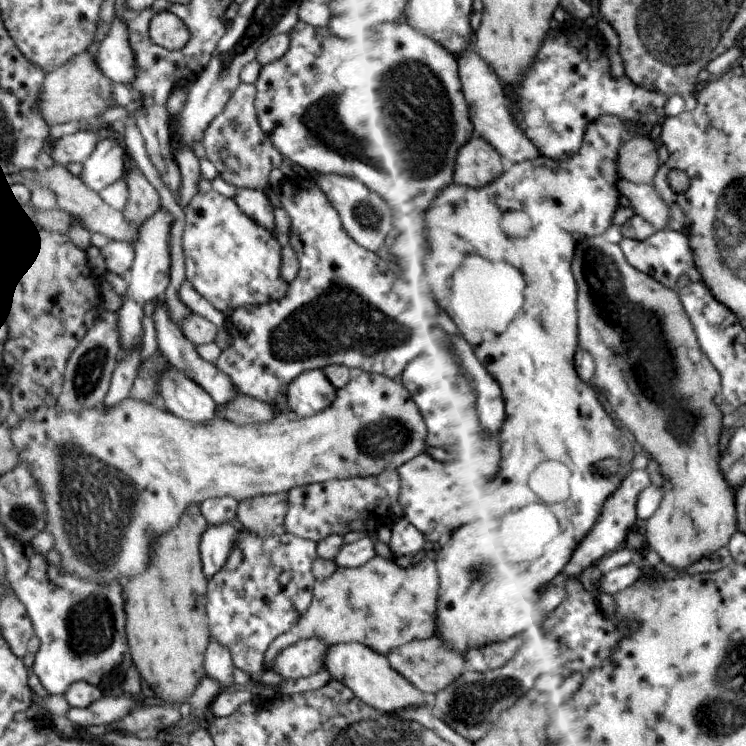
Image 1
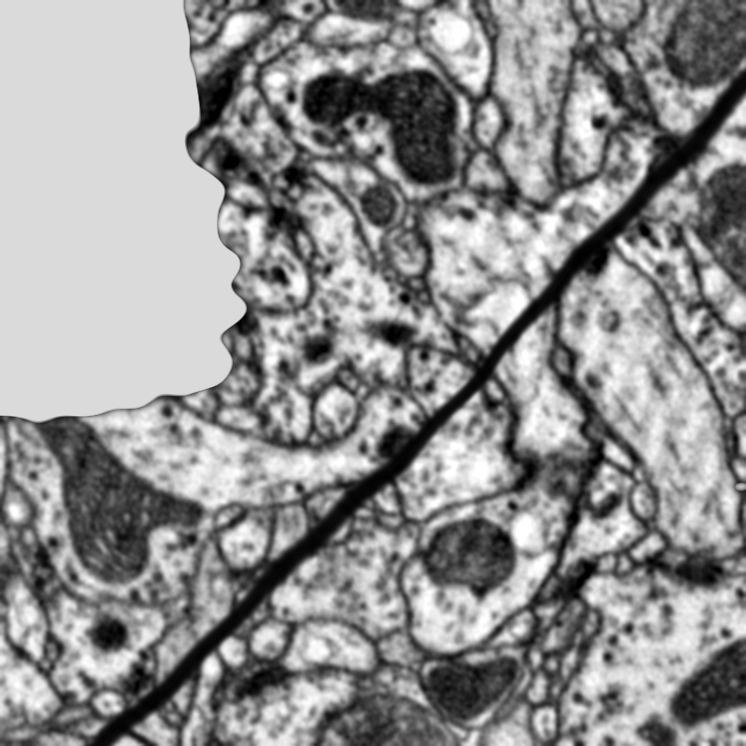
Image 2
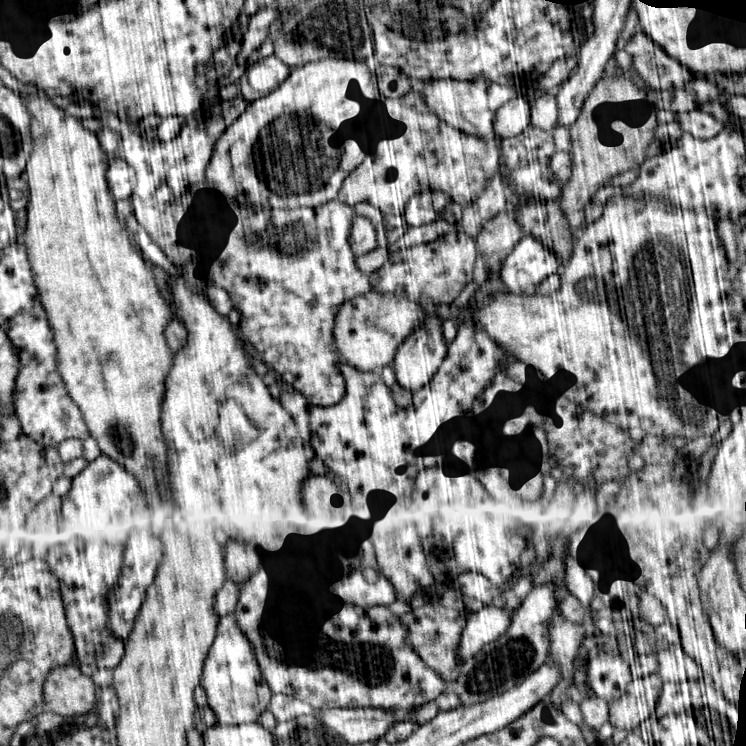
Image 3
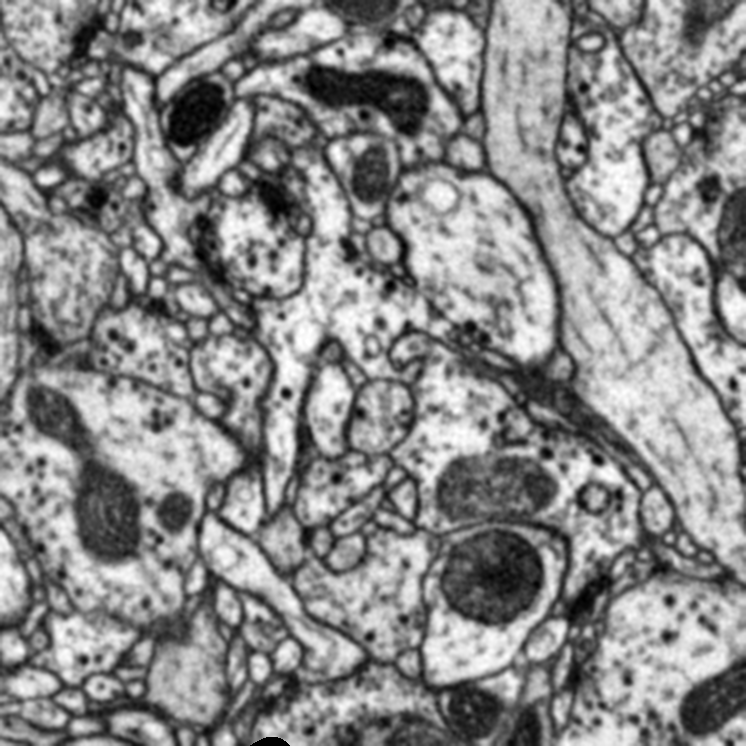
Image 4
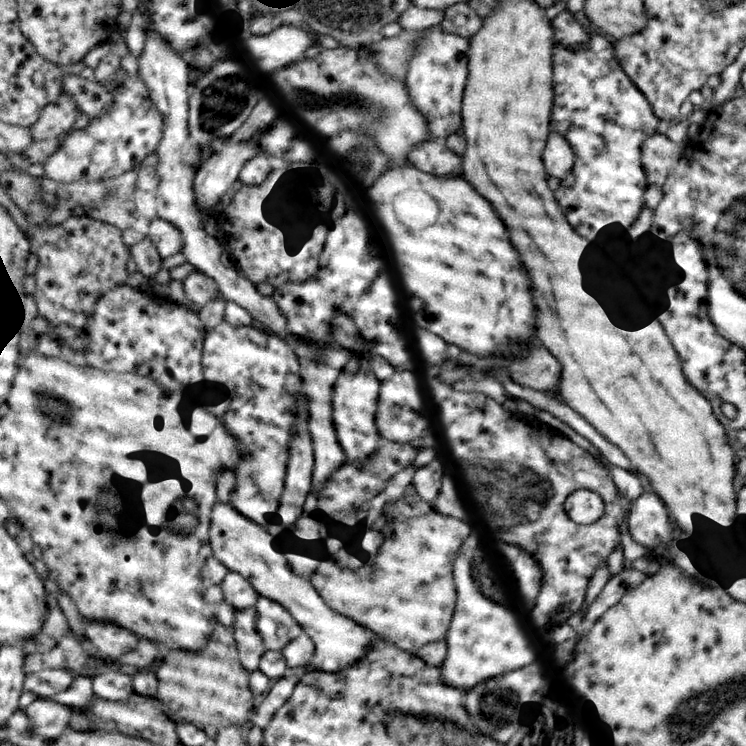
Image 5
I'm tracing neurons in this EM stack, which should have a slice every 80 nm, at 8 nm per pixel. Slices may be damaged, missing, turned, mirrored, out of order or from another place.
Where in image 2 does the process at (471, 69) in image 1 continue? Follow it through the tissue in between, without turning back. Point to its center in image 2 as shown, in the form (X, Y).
(491, 119)

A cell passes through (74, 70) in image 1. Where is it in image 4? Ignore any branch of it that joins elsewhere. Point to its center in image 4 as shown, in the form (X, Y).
(53, 116)

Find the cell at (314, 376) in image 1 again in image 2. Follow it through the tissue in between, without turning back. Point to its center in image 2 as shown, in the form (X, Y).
(337, 411)

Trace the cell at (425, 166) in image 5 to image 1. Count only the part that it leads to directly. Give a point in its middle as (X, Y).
(479, 163)

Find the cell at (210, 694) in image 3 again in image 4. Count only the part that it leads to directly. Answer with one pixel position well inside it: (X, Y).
(456, 47)

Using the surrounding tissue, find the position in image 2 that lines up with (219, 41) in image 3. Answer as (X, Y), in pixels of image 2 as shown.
(578, 657)

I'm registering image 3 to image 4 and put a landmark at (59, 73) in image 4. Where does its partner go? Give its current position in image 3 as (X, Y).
(624, 733)

